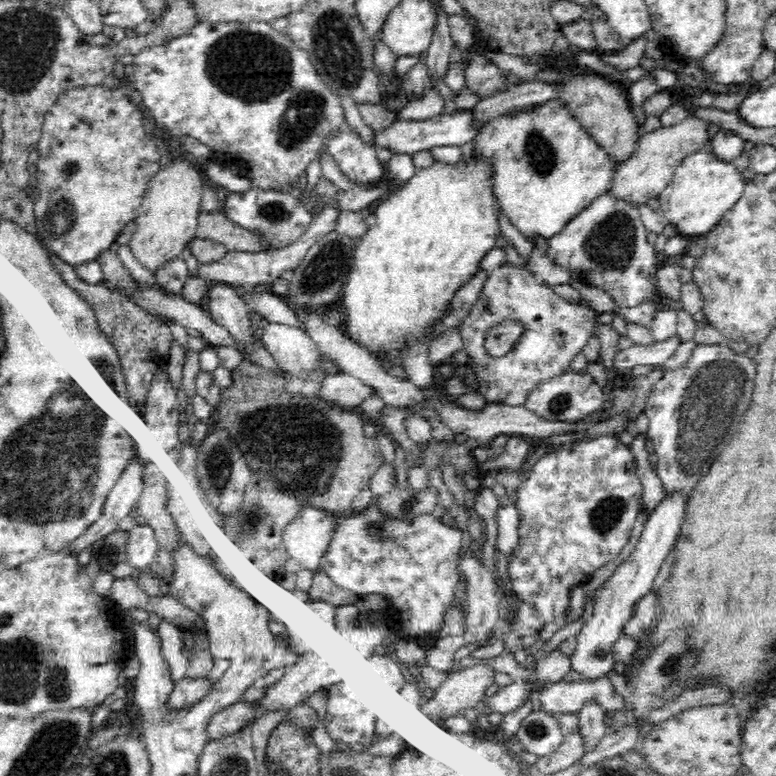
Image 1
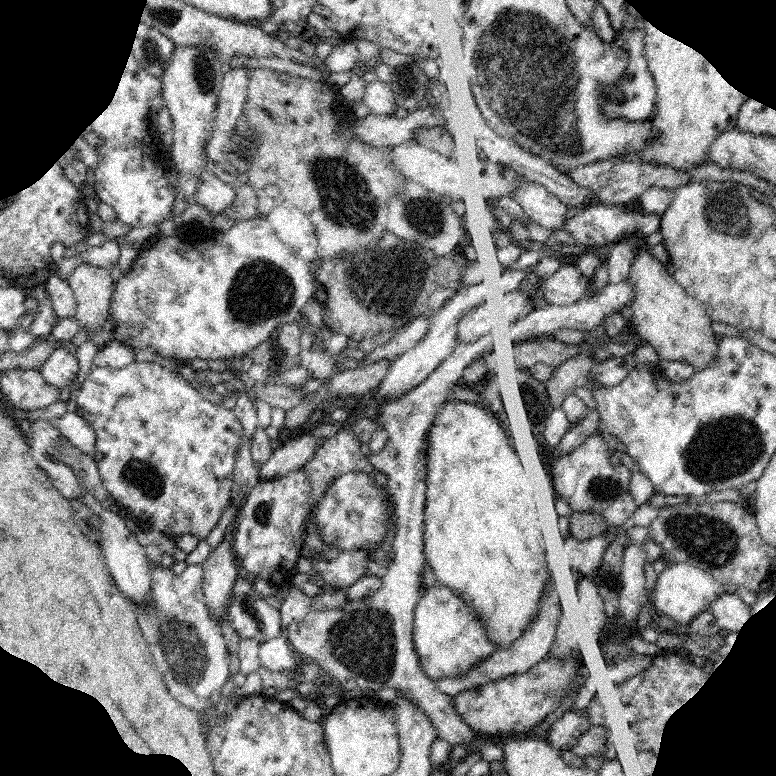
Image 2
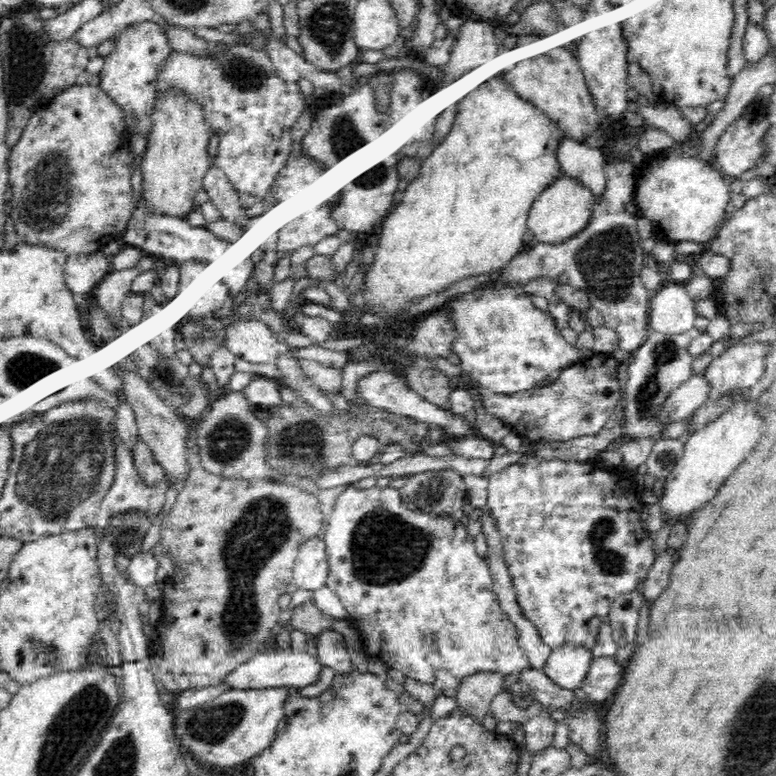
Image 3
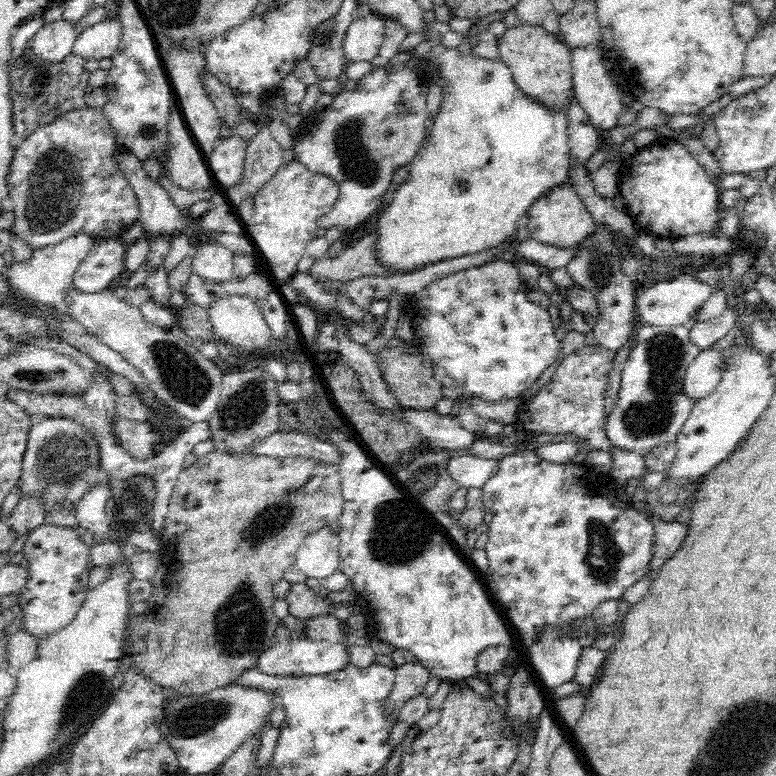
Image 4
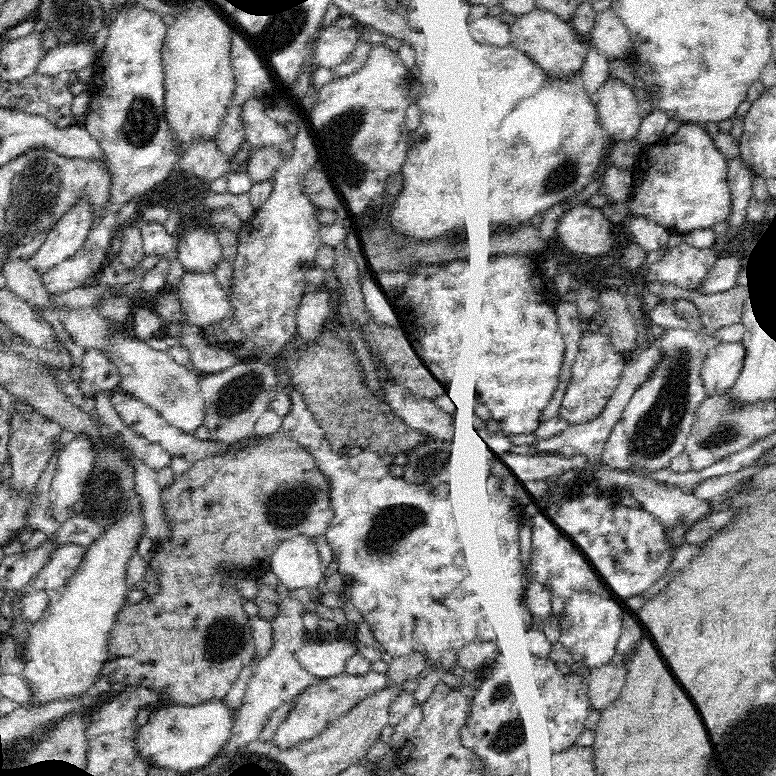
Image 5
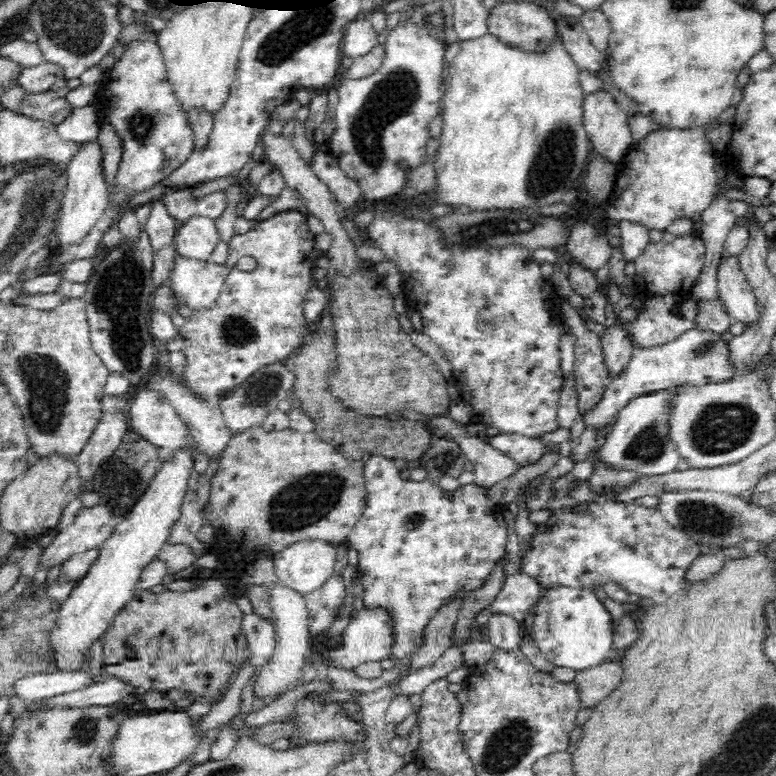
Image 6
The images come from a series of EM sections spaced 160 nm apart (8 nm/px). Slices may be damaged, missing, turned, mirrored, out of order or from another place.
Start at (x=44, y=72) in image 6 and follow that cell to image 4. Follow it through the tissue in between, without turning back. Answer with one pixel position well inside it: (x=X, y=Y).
(x=99, y=42)

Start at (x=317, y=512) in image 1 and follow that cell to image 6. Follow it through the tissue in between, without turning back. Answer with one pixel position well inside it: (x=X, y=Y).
(x=307, y=564)

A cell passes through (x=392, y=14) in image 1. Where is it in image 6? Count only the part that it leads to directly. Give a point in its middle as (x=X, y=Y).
(x=360, y=39)

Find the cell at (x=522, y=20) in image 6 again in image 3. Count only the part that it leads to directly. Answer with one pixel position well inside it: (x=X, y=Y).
(x=549, y=76)

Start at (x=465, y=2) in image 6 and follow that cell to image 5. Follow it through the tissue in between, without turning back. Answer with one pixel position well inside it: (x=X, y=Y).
(x=490, y=31)

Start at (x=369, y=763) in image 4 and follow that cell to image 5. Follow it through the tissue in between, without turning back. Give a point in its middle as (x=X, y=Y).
(x=313, y=709)

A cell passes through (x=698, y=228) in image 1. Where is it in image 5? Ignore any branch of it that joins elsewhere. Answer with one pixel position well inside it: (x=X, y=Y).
(x=682, y=182)

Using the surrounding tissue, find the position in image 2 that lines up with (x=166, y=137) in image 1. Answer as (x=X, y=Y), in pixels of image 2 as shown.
(x=721, y=341)

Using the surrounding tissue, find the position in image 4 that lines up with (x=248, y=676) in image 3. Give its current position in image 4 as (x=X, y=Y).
(x=252, y=664)

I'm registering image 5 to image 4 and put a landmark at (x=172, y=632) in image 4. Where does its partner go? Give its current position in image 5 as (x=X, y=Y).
(x=160, y=633)

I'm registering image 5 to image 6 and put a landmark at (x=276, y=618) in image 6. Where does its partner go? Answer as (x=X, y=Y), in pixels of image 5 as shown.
(x=269, y=616)

